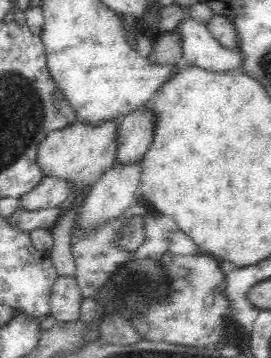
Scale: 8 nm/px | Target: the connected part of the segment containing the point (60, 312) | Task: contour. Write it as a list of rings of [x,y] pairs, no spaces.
[[[58,276],[50,297],[50,317],[57,322],[77,321],[81,297],[75,276]]]

